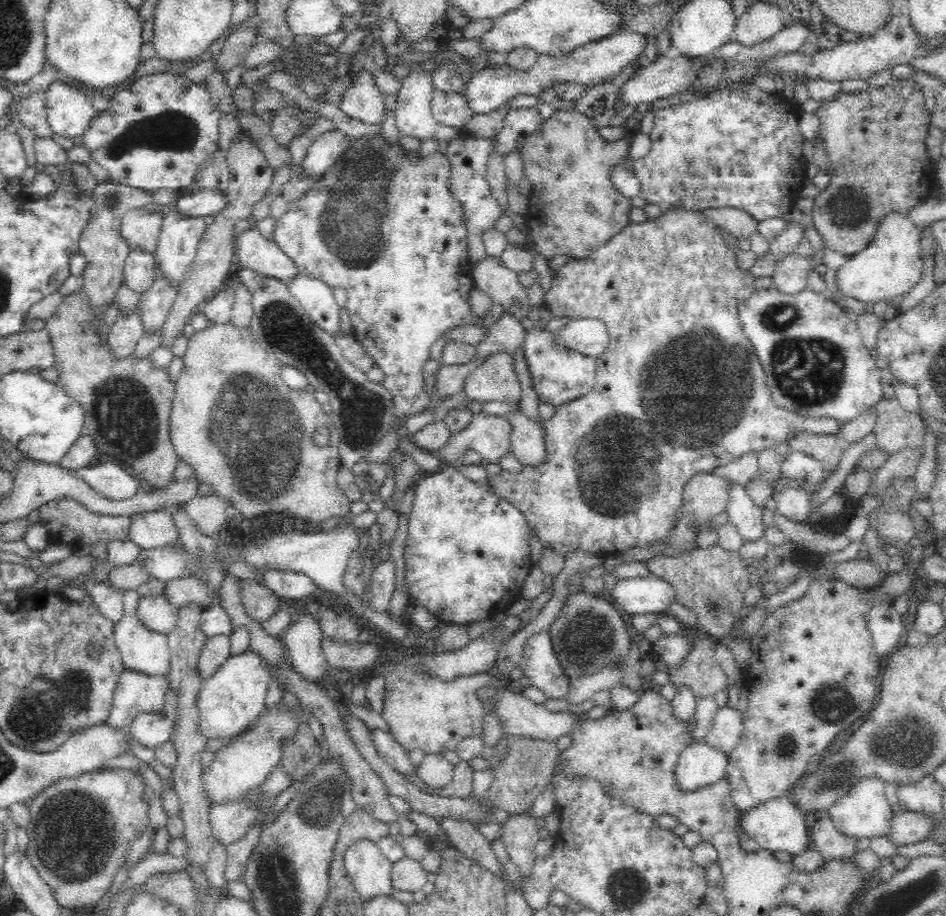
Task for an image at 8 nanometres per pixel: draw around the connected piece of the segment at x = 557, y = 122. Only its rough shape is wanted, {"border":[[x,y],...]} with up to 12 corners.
{"border":[[577,109],[519,152],[526,242],[590,256],[629,225],[608,181],[629,157]]}

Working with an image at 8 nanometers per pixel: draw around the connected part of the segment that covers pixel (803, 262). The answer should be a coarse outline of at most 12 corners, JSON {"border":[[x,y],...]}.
{"border":[[794,252],[776,268],[772,286],[787,295],[806,289],[813,258]]}

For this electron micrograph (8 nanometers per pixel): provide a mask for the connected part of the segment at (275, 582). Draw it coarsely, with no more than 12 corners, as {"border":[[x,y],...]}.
{"border":[[263,572],[264,584],[282,599],[297,602],[317,589],[306,575]]}

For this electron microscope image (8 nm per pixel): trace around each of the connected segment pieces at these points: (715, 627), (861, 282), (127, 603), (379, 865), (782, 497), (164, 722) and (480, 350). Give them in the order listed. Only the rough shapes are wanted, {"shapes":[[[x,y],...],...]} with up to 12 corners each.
{"shapes":[[[719,545],[653,558],[652,574],[677,589],[695,631],[730,637],[748,576]],[[906,213],[880,220],[836,271],[837,292],[891,303],[922,276],[920,231]],[[125,591],[113,623],[124,668],[170,670],[167,635],[141,620],[141,597]],[[376,840],[343,849],[343,866],[362,900],[393,893],[393,862]],[[778,480],[776,512],[808,524],[810,495]],[[170,690],[160,712],[142,712],[128,726],[144,749],[168,743],[177,722]],[[504,313],[488,326],[477,355],[511,354],[526,333]]]}

